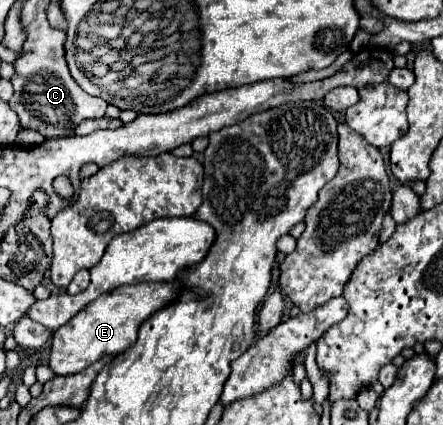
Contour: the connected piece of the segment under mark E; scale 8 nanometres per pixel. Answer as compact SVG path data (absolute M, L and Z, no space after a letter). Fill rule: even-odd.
M141 282L133 286L121 286L109 294L99 296L53 334L49 368L57 376L71 376L83 372L87 366L105 356L115 356L123 352L137 340L137 330L141 322L175 296L175 282Z

